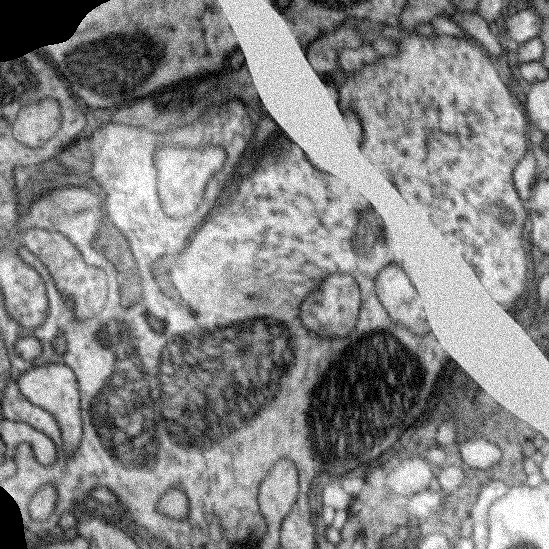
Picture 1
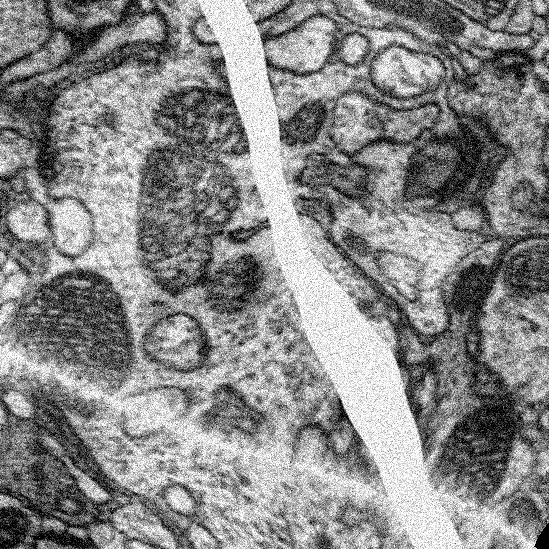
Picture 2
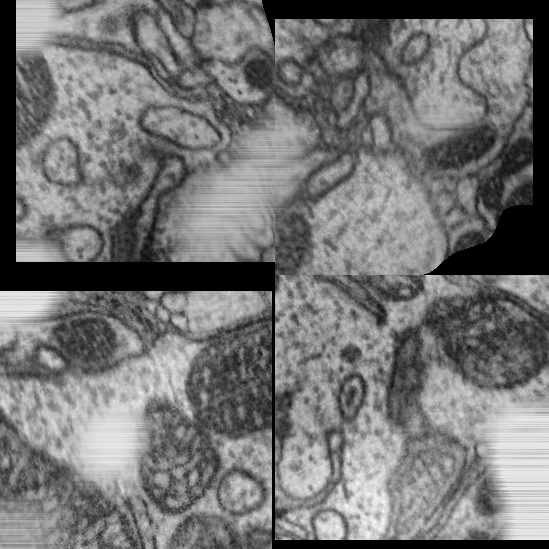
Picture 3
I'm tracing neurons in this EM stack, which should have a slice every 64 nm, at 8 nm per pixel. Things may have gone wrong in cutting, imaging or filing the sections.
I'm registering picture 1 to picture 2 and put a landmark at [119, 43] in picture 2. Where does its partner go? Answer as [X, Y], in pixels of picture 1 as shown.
[103, 528]

